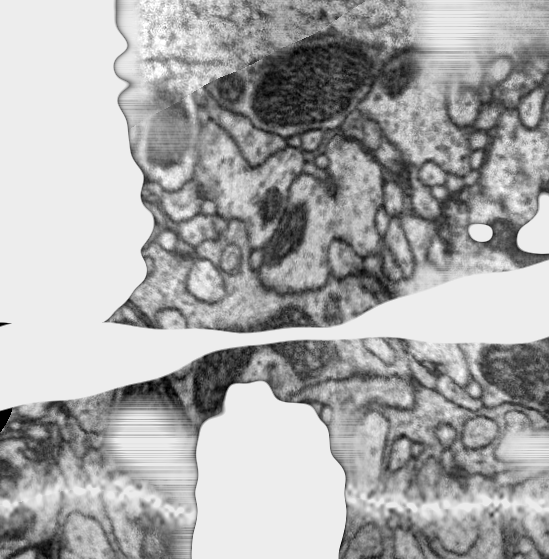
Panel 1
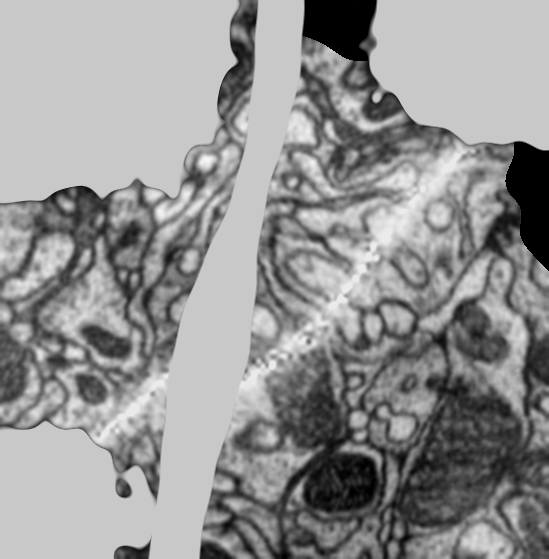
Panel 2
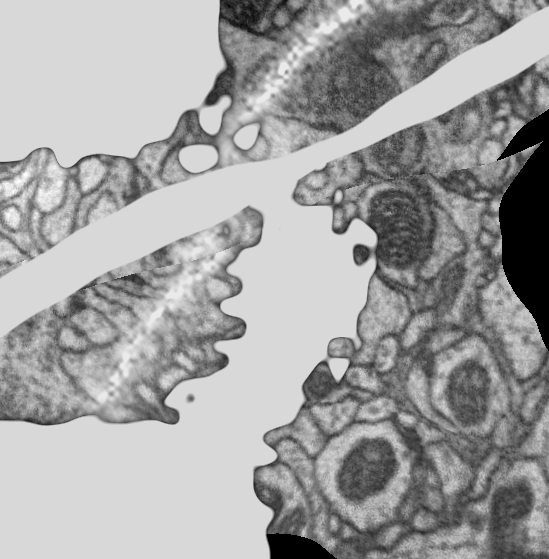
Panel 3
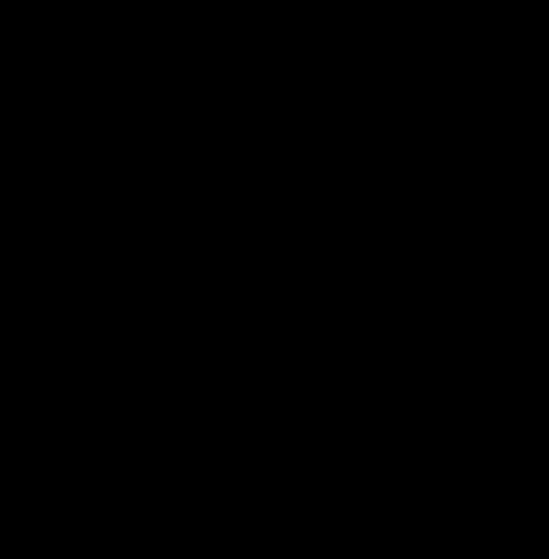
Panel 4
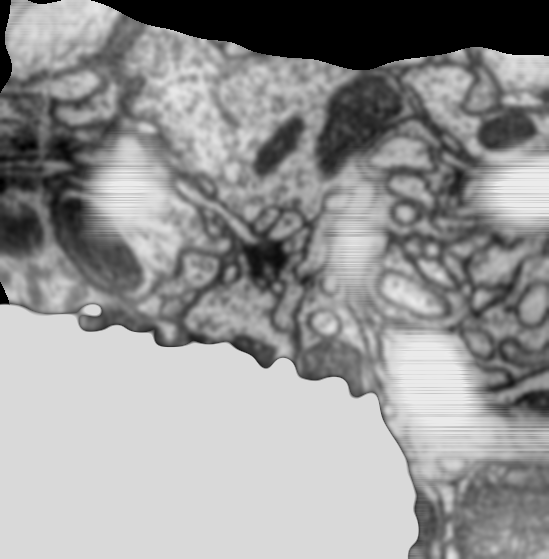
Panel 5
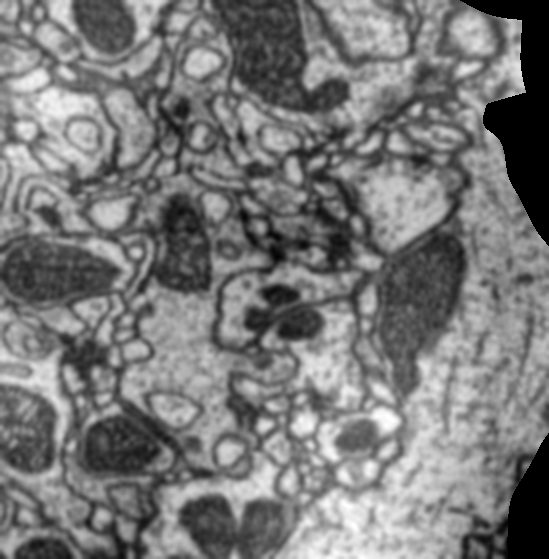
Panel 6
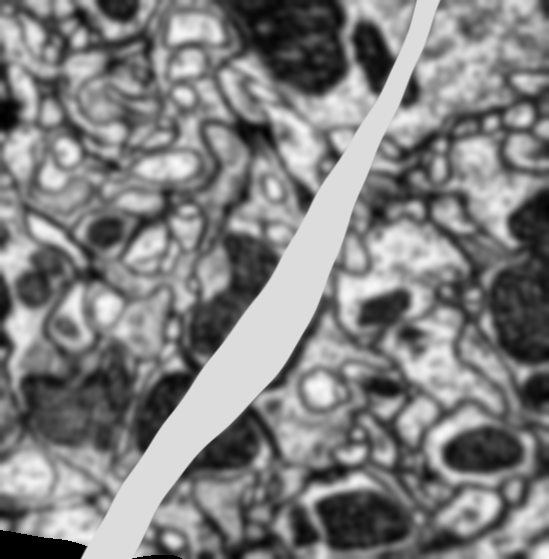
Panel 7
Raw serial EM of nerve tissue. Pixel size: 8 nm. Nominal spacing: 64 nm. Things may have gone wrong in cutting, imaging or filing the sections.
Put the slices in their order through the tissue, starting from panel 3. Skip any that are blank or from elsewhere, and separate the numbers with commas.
3, 2, 5, 7, 1, 6

